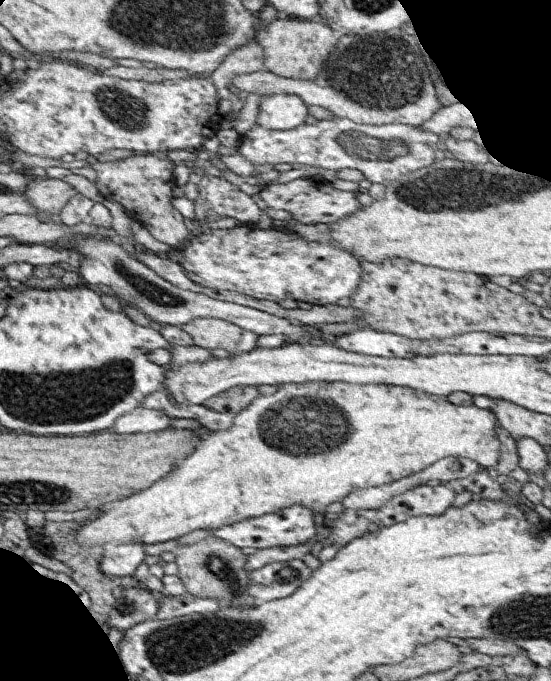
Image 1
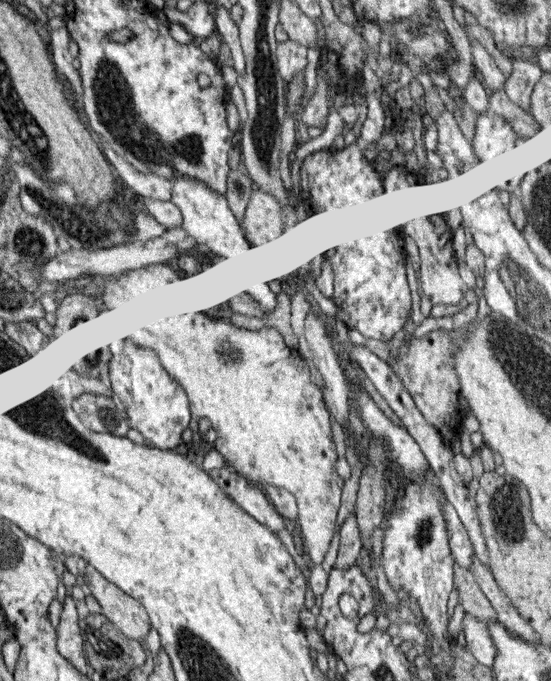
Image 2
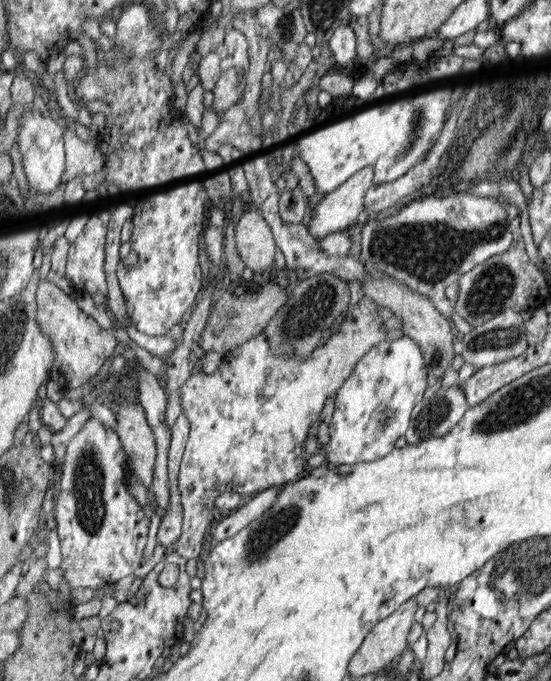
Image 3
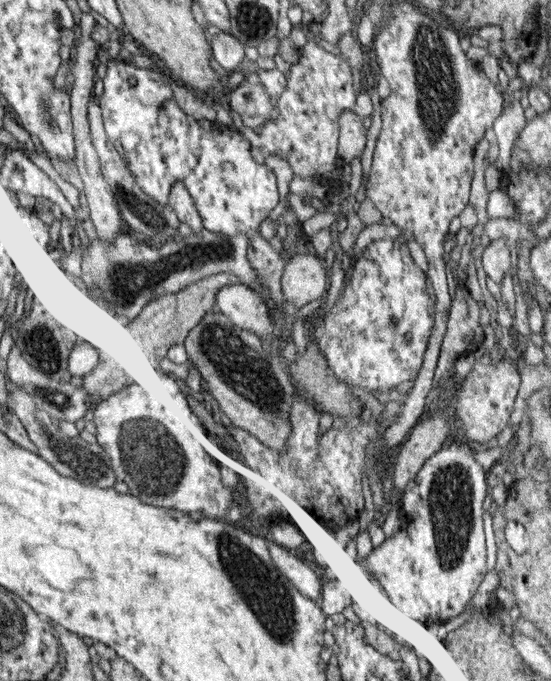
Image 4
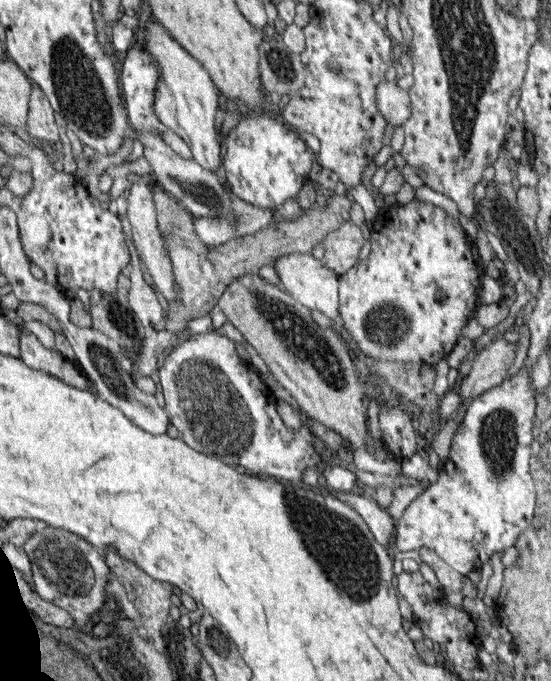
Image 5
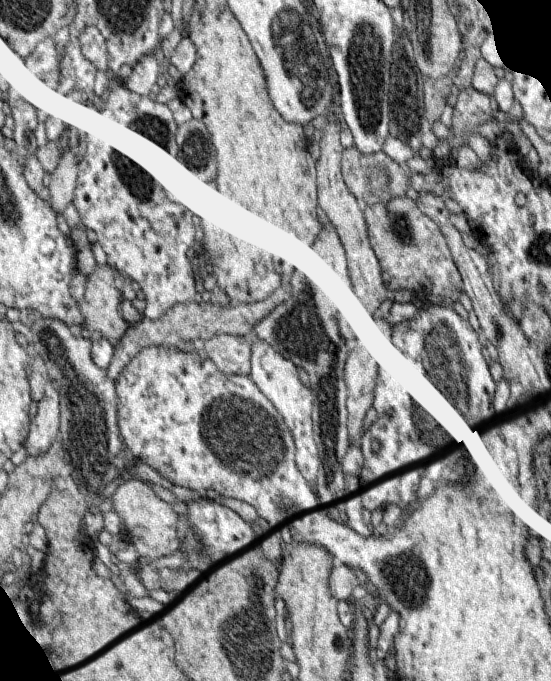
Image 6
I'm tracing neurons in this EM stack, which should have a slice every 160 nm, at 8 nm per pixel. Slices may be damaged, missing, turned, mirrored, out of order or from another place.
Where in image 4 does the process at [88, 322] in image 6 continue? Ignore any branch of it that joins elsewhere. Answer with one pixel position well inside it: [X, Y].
[353, 134]

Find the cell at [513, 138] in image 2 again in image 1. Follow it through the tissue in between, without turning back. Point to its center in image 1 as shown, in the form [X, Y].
[283, 111]

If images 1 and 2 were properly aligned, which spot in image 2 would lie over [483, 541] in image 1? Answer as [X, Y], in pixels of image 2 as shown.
[237, 572]

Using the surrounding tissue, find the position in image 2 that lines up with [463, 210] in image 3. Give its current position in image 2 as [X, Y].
[72, 184]

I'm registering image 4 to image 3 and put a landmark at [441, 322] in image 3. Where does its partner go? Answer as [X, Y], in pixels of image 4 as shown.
[81, 369]

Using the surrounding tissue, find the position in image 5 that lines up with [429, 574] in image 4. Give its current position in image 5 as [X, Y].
[475, 525]

